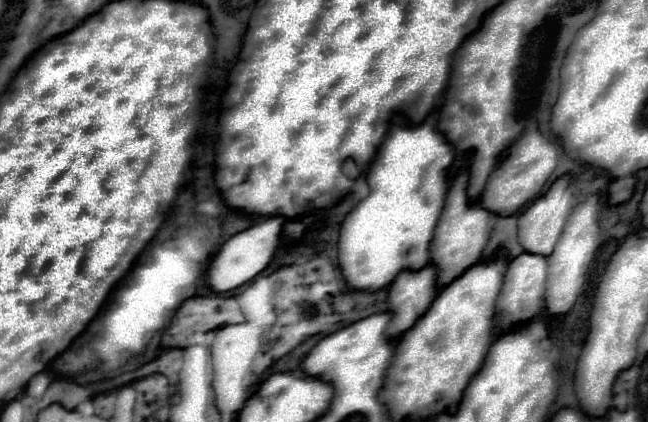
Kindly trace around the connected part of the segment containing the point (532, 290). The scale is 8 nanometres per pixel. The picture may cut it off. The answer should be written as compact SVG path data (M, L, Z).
M523 252L517 258L513 258L509 262L507 268L507 276L503 280L503 288L501 294L497 298L497 312L495 312L495 320L499 324L495 324L495 334L507 332L511 330L515 324L527 322L531 318L535 318L537 314L541 314L543 310L543 292L545 292L545 278L547 278L547 258L541 254L531 254L531 252Z

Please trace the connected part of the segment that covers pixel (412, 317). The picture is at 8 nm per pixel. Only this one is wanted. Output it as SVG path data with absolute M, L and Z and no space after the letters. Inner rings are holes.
M427 264L421 270L403 270L389 288L389 310L395 312L389 336L401 336L425 314L437 296L437 268Z

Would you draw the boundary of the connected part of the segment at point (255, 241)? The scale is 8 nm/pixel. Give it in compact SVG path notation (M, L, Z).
M271 216L271 218L261 220L259 224L255 224L251 228L235 234L233 238L229 238L221 246L219 254L215 256L215 260L213 260L213 264L211 264L209 272L207 272L209 286L213 290L217 290L217 292L227 292L227 290L233 290L233 288L249 282L259 272L263 272L269 266L269 262L275 256L281 242L283 242L281 238L283 238L285 222L287 222L287 218L283 218L283 216Z

